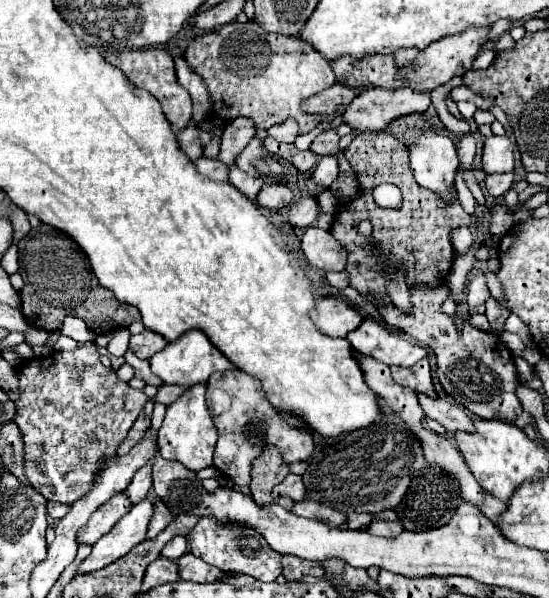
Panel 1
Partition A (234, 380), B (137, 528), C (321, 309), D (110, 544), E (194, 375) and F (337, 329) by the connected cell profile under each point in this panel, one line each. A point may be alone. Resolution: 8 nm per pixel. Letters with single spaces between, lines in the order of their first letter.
A
B D
C F
E

